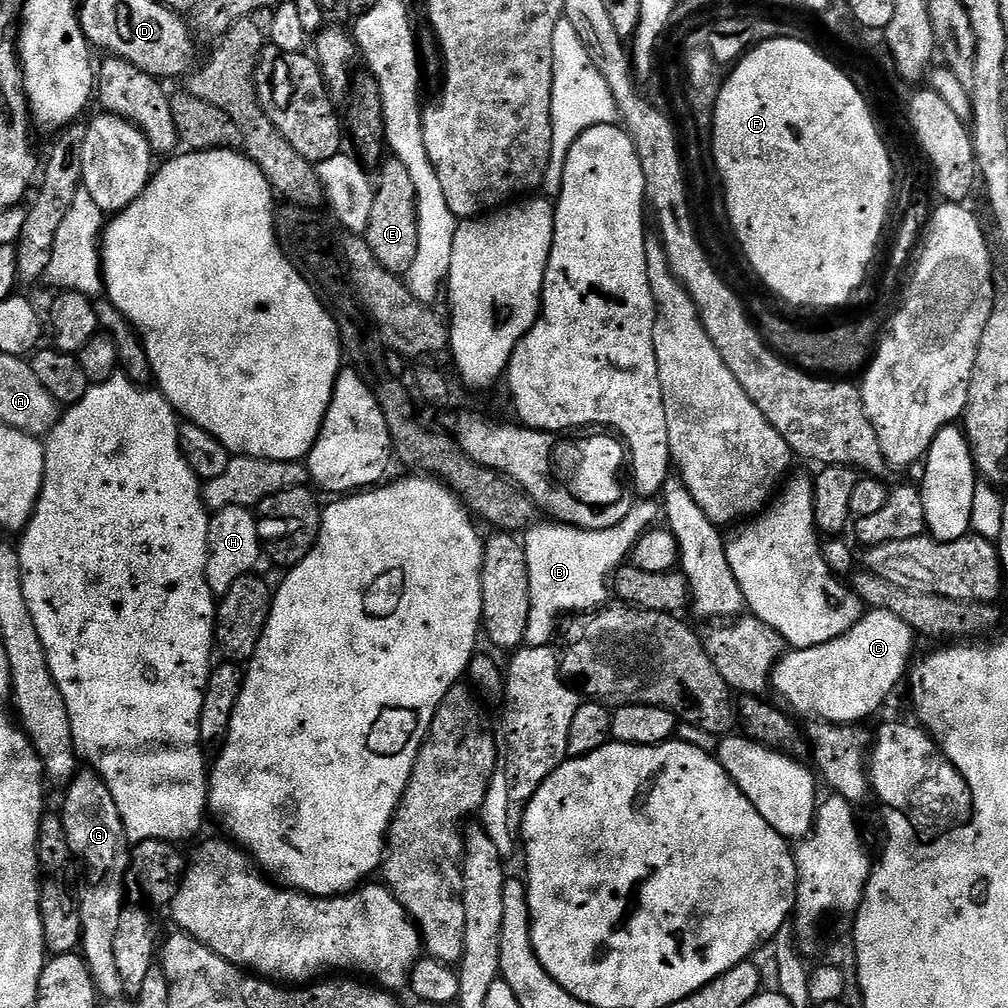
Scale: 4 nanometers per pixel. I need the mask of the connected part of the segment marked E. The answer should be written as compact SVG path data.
M388 159L378 168L380 181L377 179L374 184L374 206L366 213L366 239L370 250L374 250L374 258L378 258L378 262L382 262L382 266L386 266L386 270L395 276L403 277L418 252L416 191L414 182L410 182L410 170L406 170L400 160Z

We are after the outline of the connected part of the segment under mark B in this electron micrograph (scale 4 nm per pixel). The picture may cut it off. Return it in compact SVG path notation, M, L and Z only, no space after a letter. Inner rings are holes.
M644 498L633 503L630 514L626 514L626 518L622 518L622 522L618 522L618 526L610 530L582 530L559 522L533 523L522 536L527 572L530 574L530 618L527 620L526 634L529 645L540 645L544 640L550 639L548 637L554 630L554 621L558 616L593 611L605 605L607 596L610 596L610 577L629 559L641 536L651 529L657 523L655 520L659 521L661 516L661 505L655 499Z

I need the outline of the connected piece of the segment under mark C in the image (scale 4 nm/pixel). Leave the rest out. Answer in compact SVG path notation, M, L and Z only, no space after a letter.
M878 608L865 611L864 617L846 634L813 648L785 651L772 670L771 691L773 693L776 691L785 700L783 703L797 717L812 716L808 718L826 724L859 725L864 722L860 720L870 719L887 702L888 695L895 690L896 683L903 676L905 679L910 668L910 661L913 659L912 639L914 639L912 628L902 618L898 618L898 614L892 614Z

